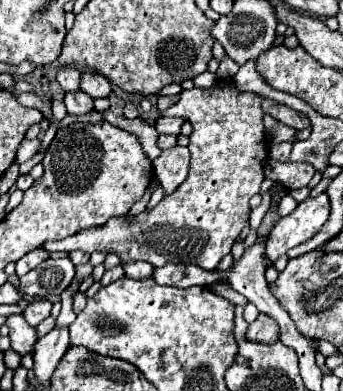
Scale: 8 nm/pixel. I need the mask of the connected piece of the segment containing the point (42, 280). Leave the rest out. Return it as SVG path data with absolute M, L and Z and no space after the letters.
M69 258L45 260L29 274L21 276L21 290L31 298L45 298L51 302L59 300L59 294L69 286L75 276L75 266Z

